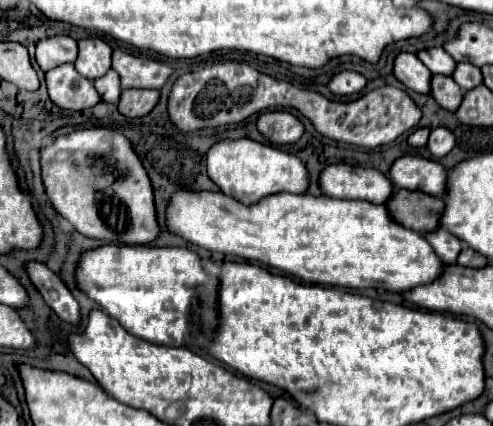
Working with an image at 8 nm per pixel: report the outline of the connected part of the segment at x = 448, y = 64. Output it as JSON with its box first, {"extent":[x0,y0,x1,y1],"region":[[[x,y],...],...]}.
{"extent":[417,47,455,75],"region":[[[431,47],[431,49],[423,49],[417,53],[417,57],[425,63],[425,67],[431,73],[443,73],[443,75],[451,75],[455,69],[455,59],[451,55],[445,53],[445,49],[441,47]]]}

